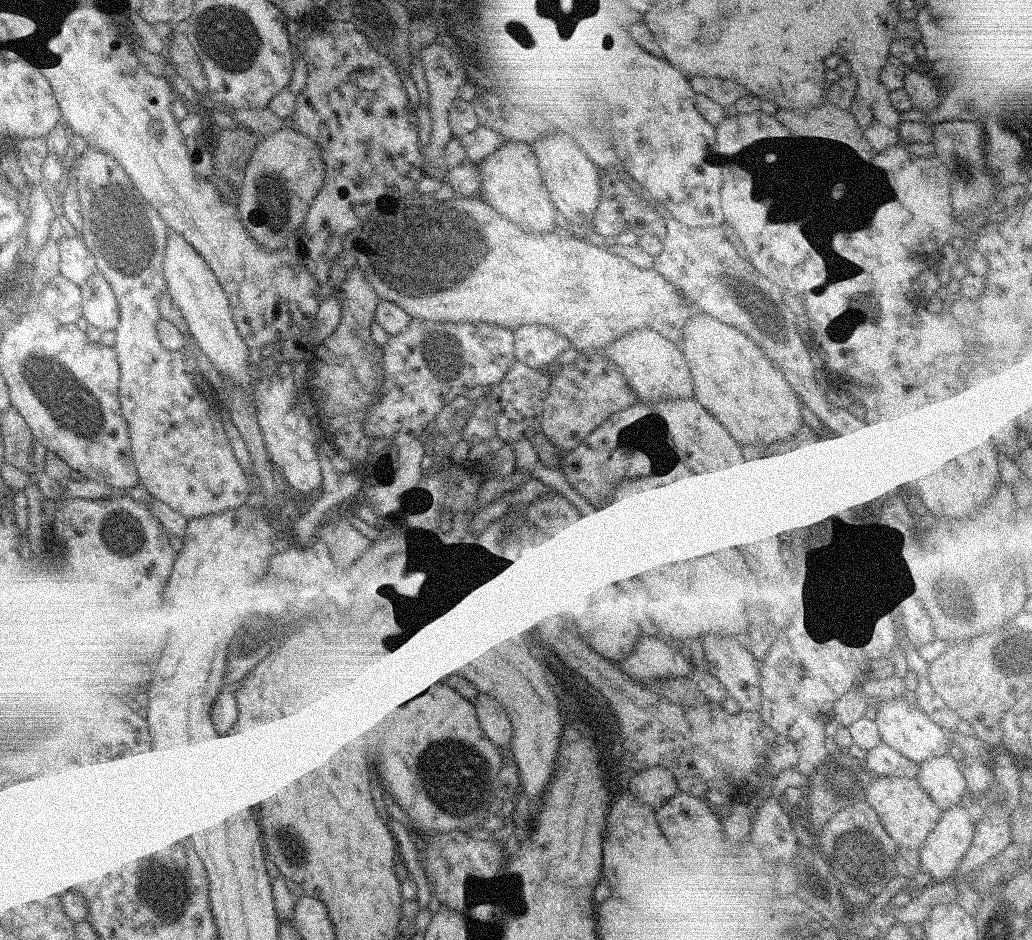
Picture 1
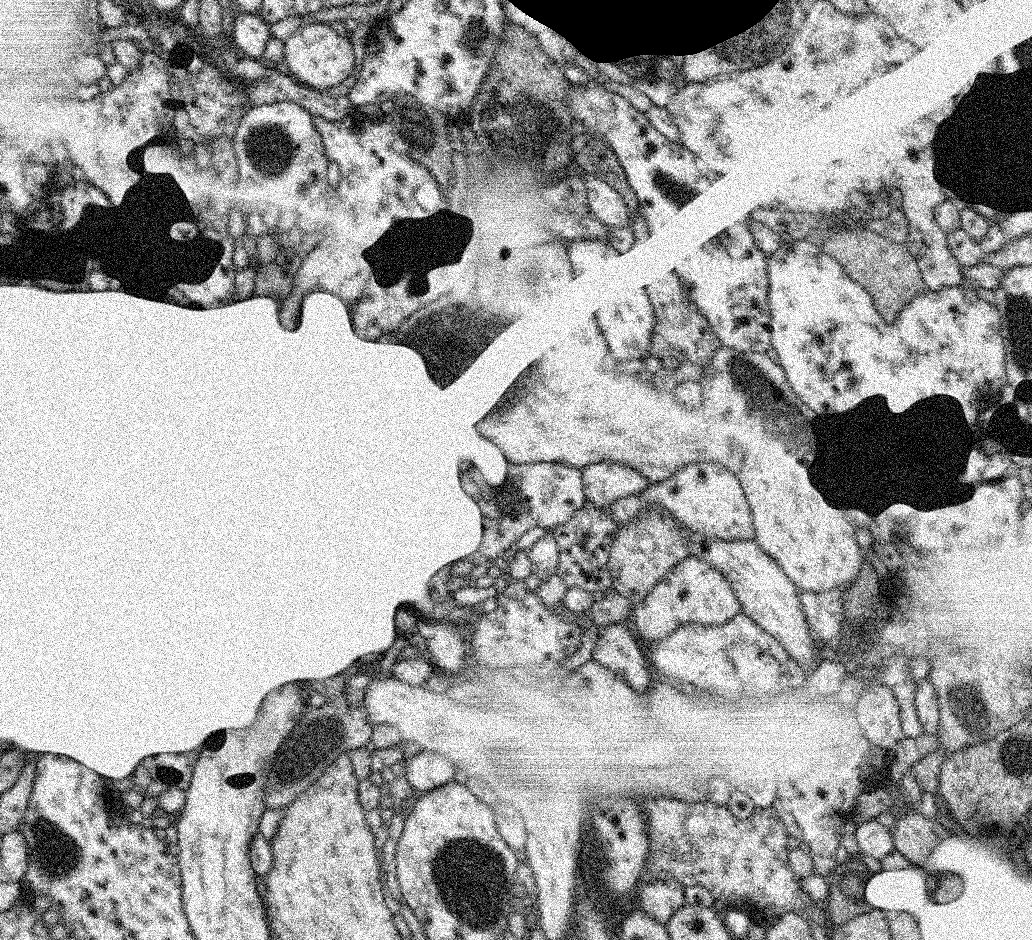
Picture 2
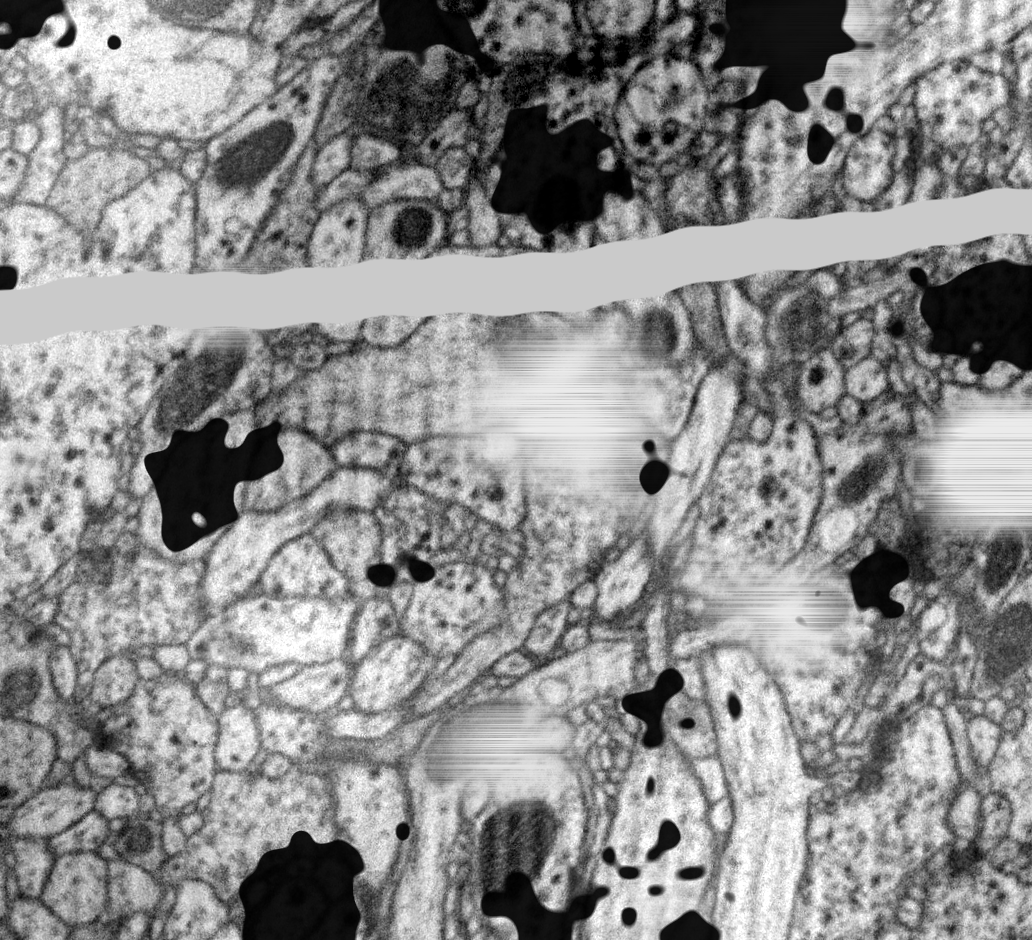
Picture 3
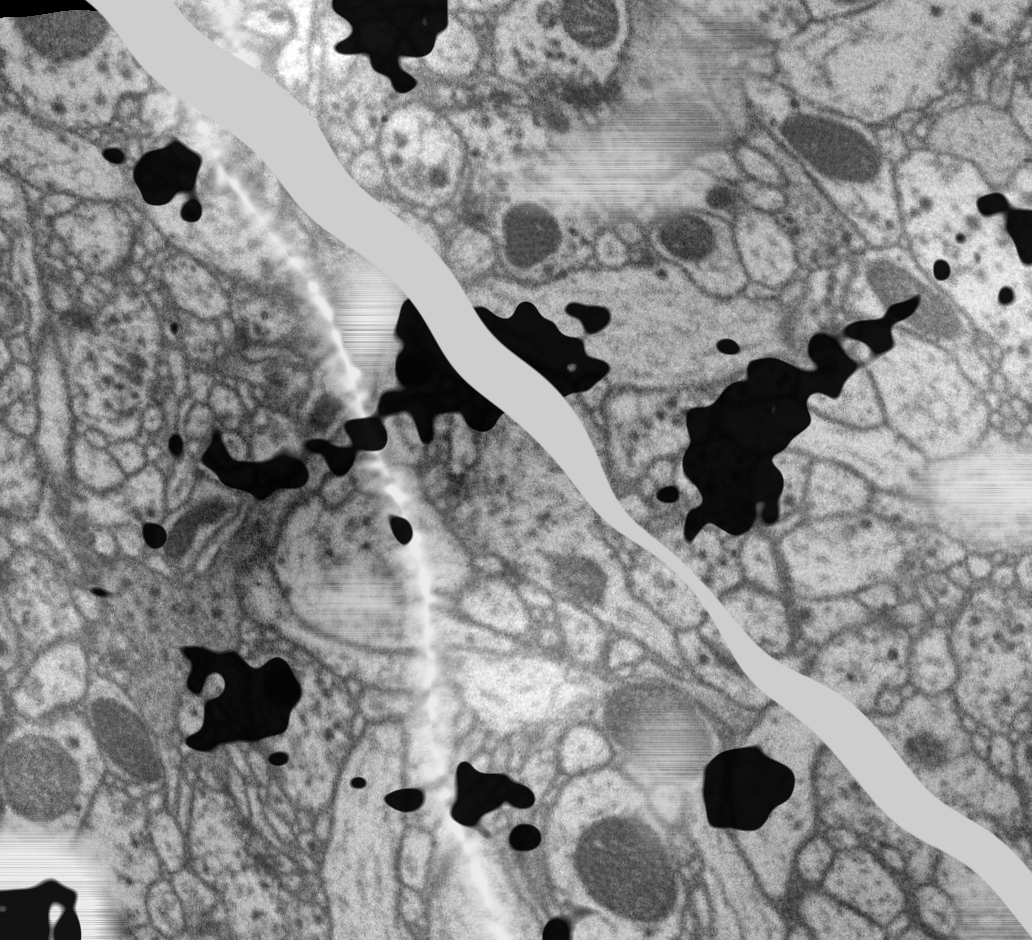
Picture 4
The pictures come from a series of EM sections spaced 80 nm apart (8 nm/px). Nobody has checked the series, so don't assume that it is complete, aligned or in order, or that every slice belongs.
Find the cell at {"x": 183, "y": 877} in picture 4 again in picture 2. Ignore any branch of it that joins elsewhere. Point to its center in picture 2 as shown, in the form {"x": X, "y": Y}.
{"x": 9, "y": 865}

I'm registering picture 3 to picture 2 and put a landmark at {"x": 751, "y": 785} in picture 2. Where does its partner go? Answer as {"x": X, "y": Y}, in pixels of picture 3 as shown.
{"x": 240, "y": 754}

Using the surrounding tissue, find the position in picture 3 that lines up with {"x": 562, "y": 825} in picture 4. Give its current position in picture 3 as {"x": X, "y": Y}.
{"x": 564, "y": 792}

